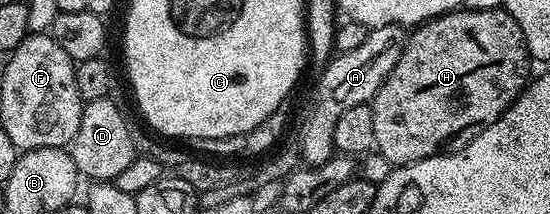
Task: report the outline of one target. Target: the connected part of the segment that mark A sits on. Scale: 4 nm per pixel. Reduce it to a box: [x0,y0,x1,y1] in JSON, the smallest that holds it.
[299,26,407,167]

